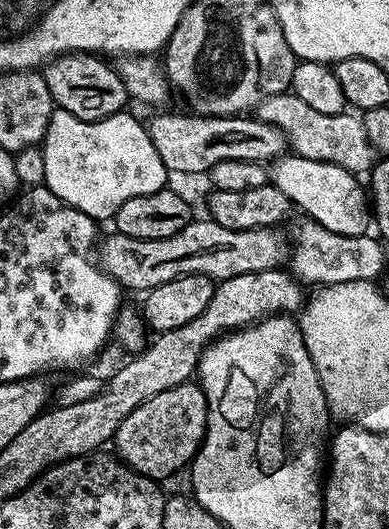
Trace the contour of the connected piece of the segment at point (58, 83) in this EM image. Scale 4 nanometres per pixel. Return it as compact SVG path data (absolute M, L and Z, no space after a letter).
M63 52L46 61L41 69L44 82L52 94L55 105L81 120L103 120L127 107L126 87L117 67L105 64L103 57L89 52Z

